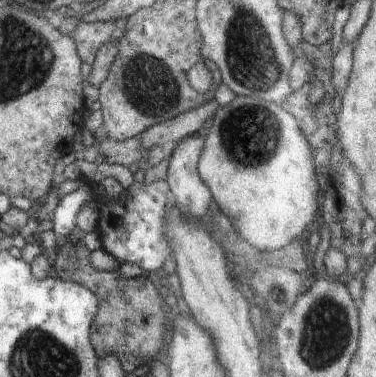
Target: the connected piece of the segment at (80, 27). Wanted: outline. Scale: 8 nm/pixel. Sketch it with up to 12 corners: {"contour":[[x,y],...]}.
{"contour":[[72,16],[58,30],[91,65],[105,43],[125,35],[127,18],[89,23]]}

